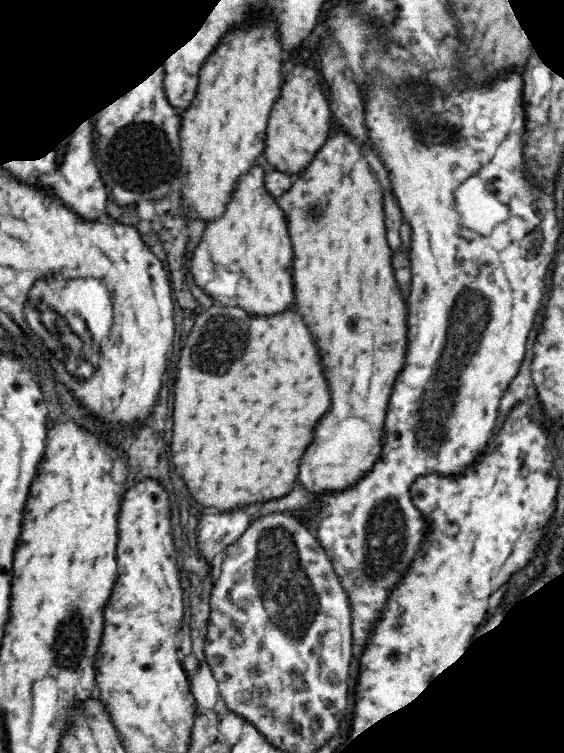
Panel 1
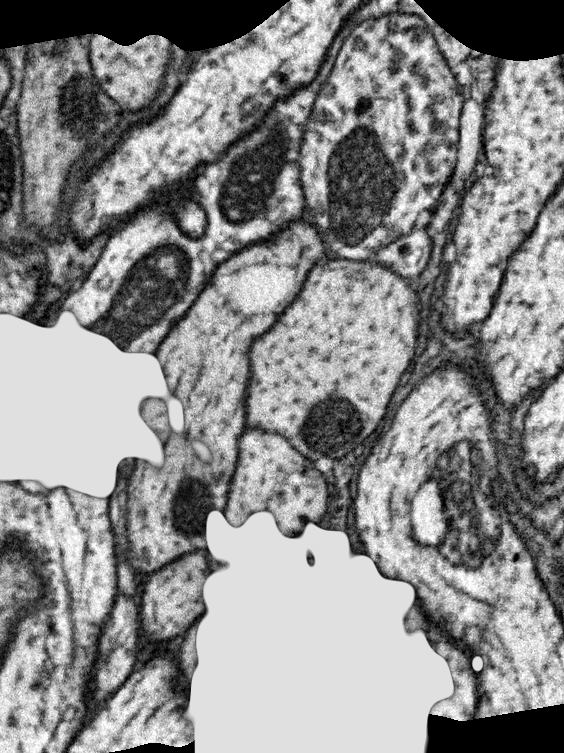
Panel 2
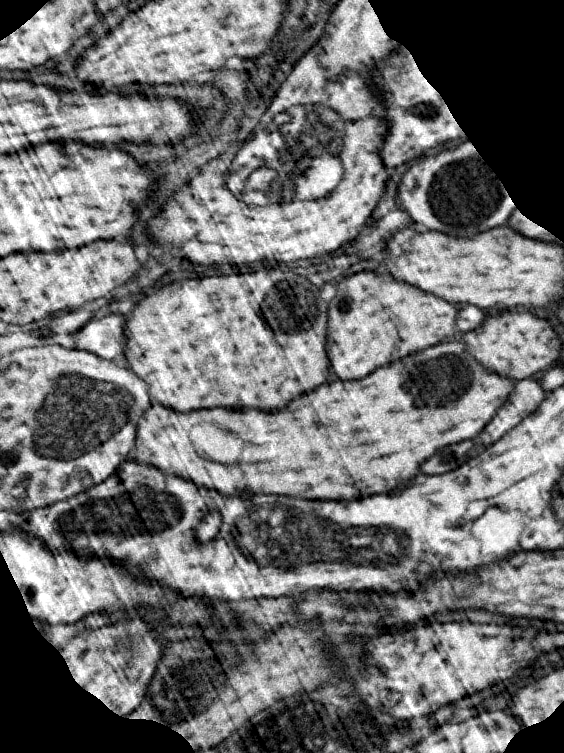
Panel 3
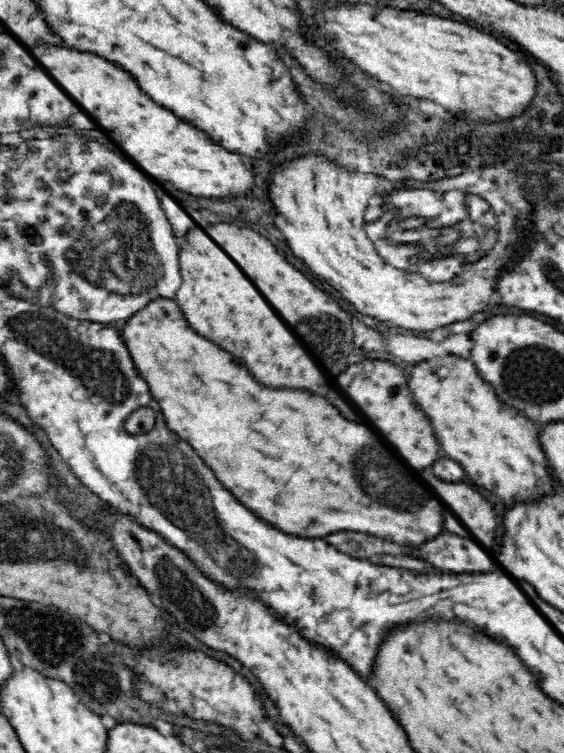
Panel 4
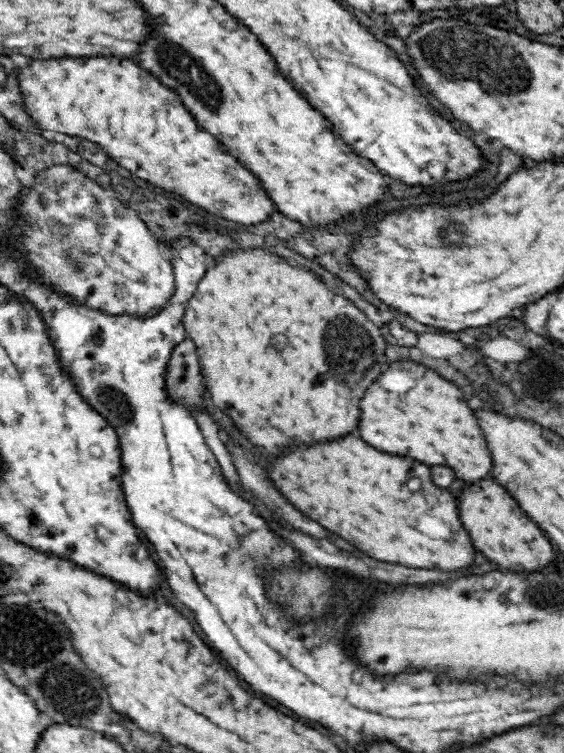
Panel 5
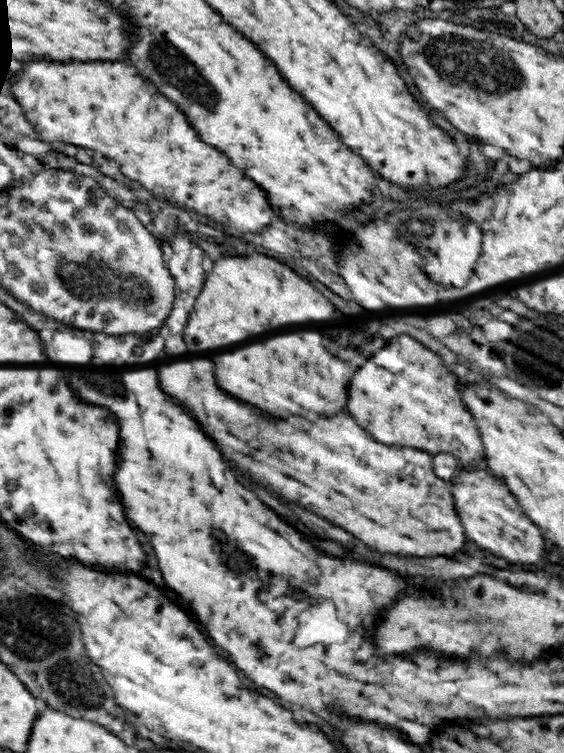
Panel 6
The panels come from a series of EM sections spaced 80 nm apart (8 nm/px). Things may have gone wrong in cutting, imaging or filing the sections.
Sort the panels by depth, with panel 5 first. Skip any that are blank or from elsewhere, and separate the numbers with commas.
5, 6, 1, 2, 3, 4

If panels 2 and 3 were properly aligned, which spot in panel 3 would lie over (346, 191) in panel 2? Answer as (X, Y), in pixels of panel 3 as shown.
(93, 428)

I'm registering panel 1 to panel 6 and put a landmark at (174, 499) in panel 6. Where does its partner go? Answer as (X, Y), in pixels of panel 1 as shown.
(452, 396)

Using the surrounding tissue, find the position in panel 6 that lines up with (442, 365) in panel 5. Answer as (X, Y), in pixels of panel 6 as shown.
(439, 346)

